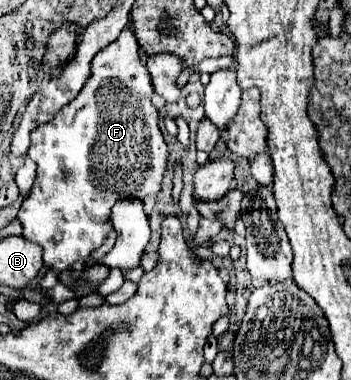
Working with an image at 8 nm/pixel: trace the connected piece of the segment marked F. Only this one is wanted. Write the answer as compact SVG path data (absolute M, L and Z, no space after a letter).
M129 23L111 45L93 57L91 75L79 95L67 103L53 121L33 129L29 157L37 165L37 177L29 197L17 213L17 219L23 225L23 237L43 247L43 265L47 267L41 277L43 289L53 289L59 283L61 271L69 271L77 261L87 261L91 253L103 245L113 229L113 223L109 223L109 211L117 199L129 199L129 195L145 199L147 195L159 193L169 149L159 127L159 111L151 99L151 75L139 59L139 45Z

